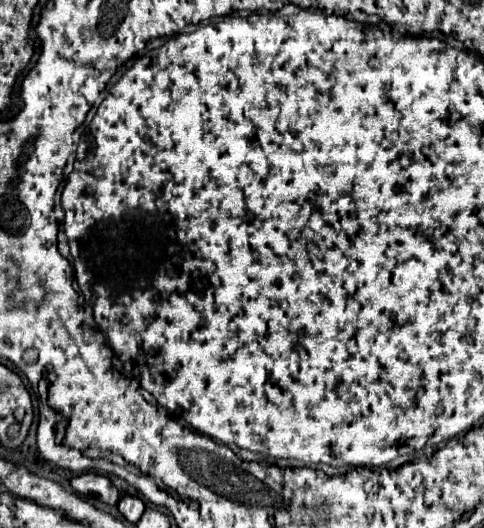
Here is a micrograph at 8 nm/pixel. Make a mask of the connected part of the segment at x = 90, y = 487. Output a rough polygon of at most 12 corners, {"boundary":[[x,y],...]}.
{"boundary":[[104,474],[72,478],[80,494],[92,494],[104,504],[120,500],[118,488]]}

